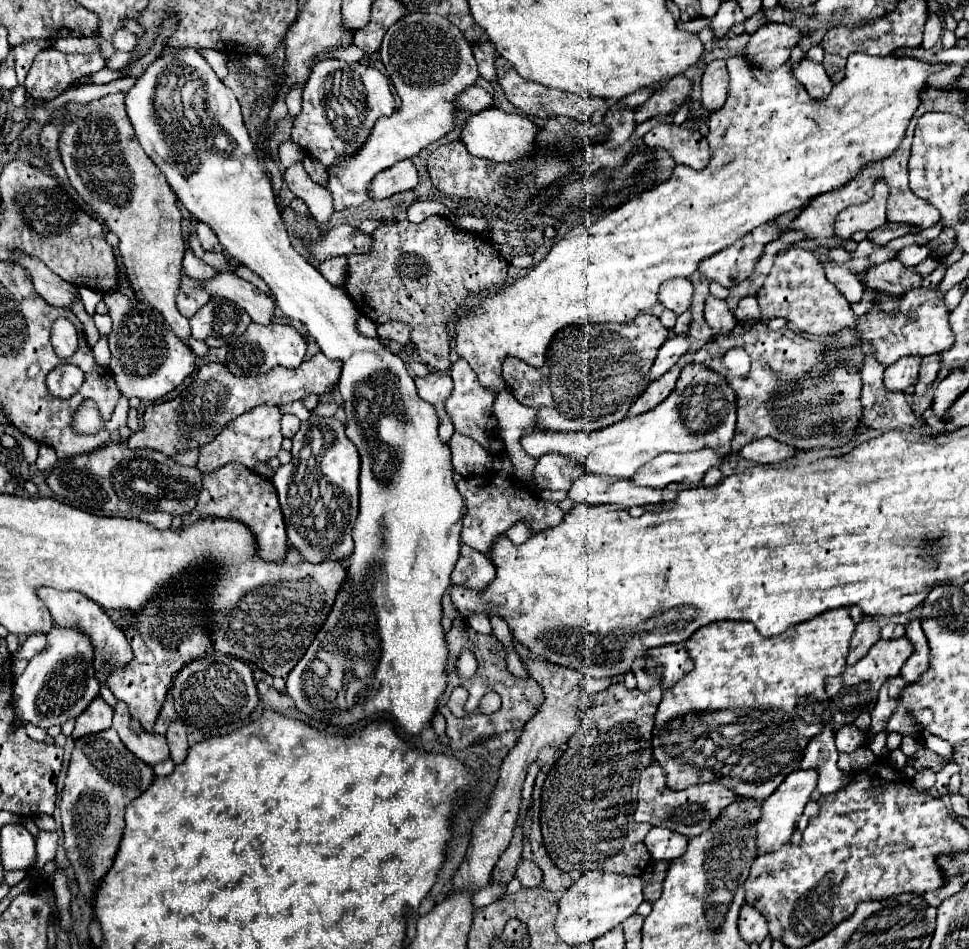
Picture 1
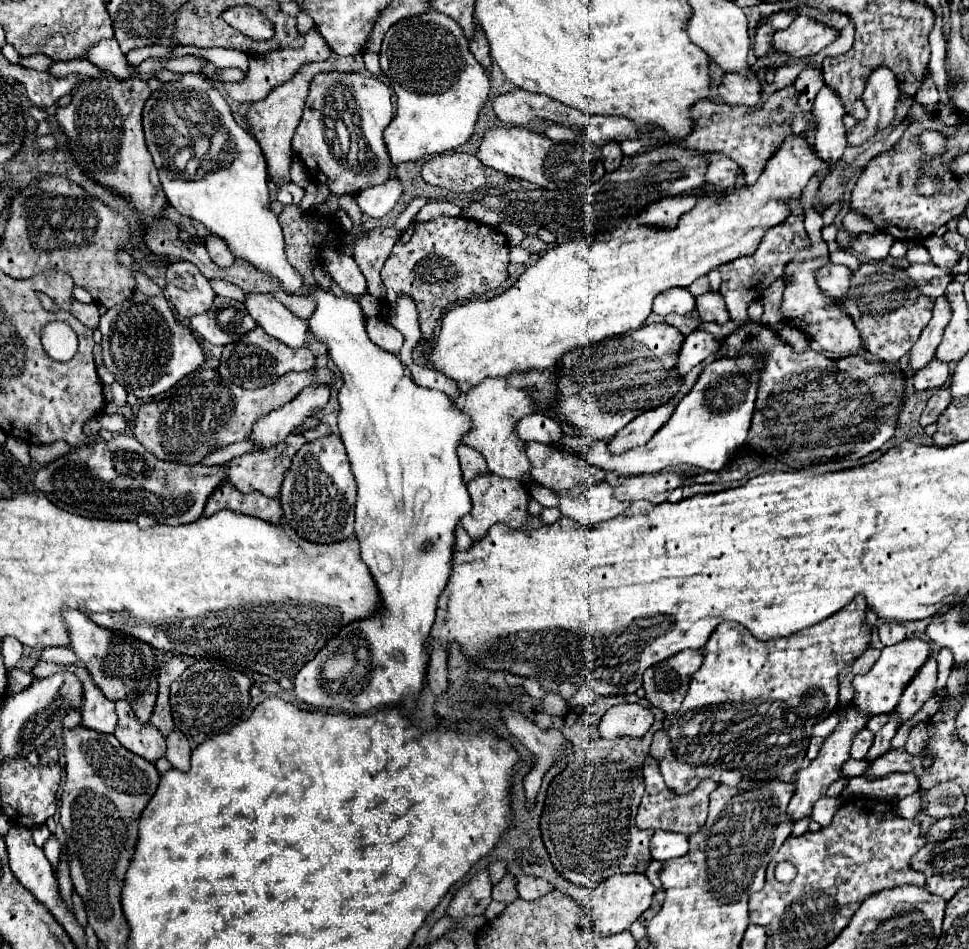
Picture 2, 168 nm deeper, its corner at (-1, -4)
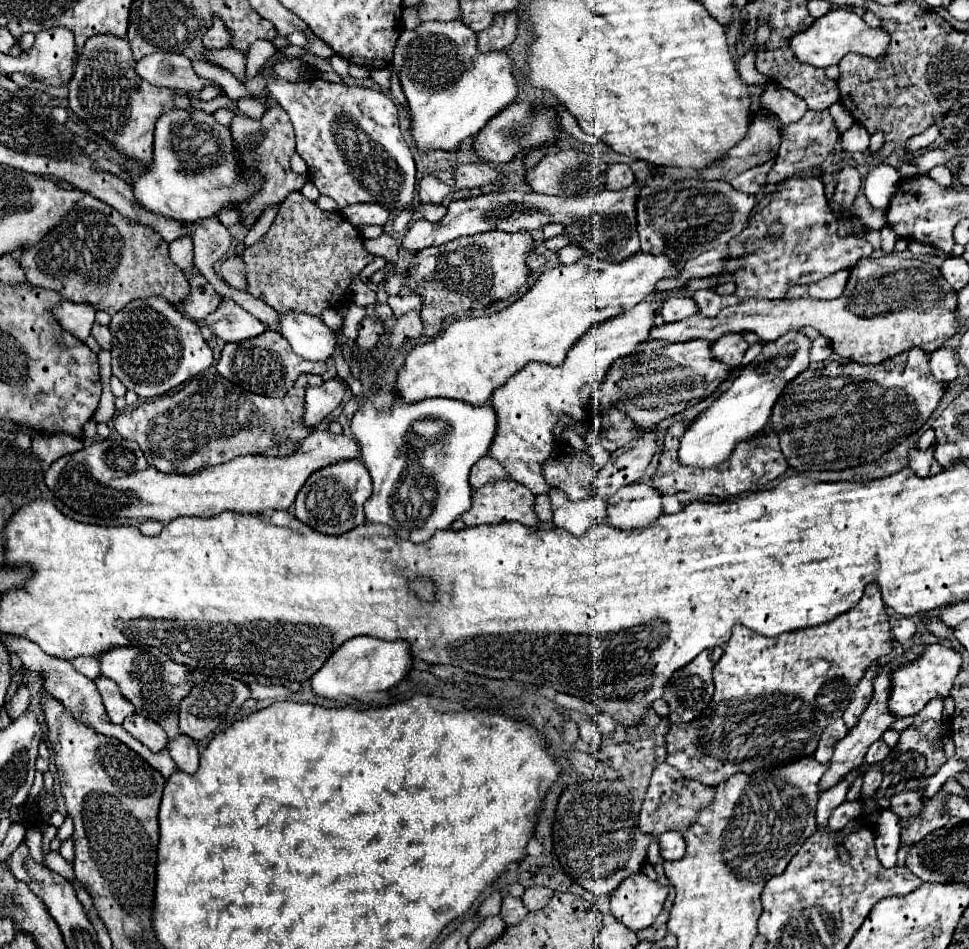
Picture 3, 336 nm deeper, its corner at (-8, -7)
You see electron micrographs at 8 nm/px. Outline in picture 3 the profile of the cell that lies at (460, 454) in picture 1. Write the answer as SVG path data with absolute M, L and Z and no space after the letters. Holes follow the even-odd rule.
M484 455L482 459L476 461L476 465L470 471L470 485L472 485L472 489L478 489L484 483L498 481L498 479L504 479L504 477L506 477L504 467L496 459Z

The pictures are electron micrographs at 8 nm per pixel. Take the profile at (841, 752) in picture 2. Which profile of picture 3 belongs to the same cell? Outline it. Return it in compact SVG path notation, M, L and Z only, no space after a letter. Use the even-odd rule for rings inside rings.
M916 645L914 649L906 651L900 659L896 659L896 661L892 661L888 667L884 667L882 673L878 675L878 679L874 679L874 695L872 695L872 699L870 699L866 711L862 713L860 721L846 733L844 739L836 741L832 759L830 759L830 763L828 763L828 771L822 775L822 779L820 779L820 783L818 783L820 789L830 789L830 787L834 787L836 783L840 783L840 781L846 777L846 773L850 773L850 771L856 769L856 767L860 767L862 761L864 761L866 747L870 747L870 743L874 743L874 739L880 739L882 733L890 727L890 723L896 719L894 715L890 715L890 711L886 711L886 699L888 699L888 693L890 693L890 685L888 685L888 683L890 683L890 679L888 679L888 677L890 677L890 667L894 667L894 665L898 665L898 663L904 663L904 661L910 661L910 659L918 657L918 655L922 653L922 649L924 649L922 645Z

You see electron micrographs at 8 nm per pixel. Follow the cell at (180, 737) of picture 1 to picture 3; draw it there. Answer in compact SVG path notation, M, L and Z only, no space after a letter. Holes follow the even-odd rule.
M180 733L176 739L168 741L168 751L170 751L170 755L176 761L180 771L184 771L184 773L196 773L198 771L200 751L198 751L198 745L194 739Z

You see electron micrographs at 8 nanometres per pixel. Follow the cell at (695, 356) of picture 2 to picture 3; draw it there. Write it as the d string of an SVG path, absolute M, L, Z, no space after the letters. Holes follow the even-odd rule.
M726 333L710 345L712 357L716 361L720 361L724 365L732 365L732 367L738 367L742 363L746 349L748 349L748 343L738 333Z

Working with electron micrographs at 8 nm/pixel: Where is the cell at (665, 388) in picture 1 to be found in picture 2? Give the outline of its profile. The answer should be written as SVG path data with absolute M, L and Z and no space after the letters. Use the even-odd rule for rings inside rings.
M663 404L659 408L639 414L635 420L631 420L631 424L627 424L607 442L609 452L613 454L627 452L631 448L647 444L647 440L651 440L651 436L671 418L671 414L673 414L673 404Z

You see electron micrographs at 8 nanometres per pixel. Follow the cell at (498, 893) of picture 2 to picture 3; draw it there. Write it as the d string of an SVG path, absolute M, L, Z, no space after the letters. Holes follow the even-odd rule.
M510 893L504 897L500 915L502 915L502 919L504 919L506 925L510 925L510 923L520 923L520 921L526 917L526 913L528 913L528 909L526 909L526 905L522 903L522 899L512 897Z

